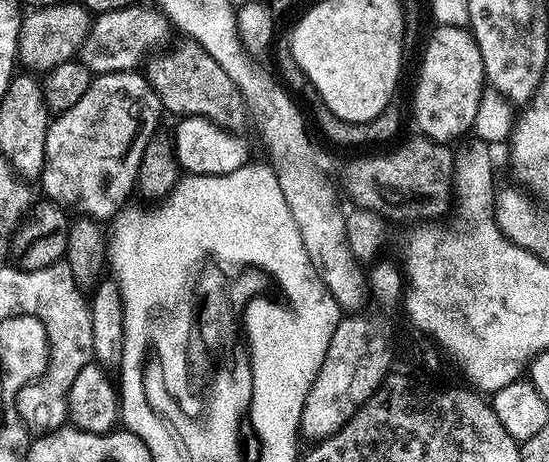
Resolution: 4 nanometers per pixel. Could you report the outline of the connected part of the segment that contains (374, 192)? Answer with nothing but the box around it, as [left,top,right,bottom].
[339,138,454,213]

